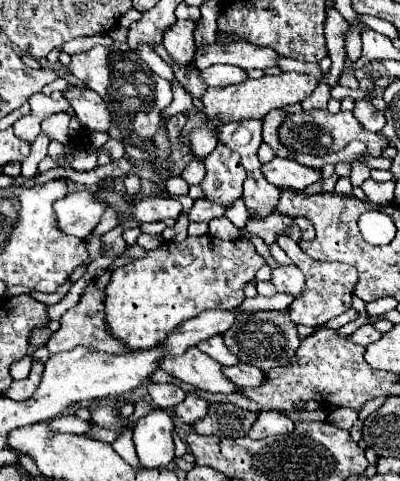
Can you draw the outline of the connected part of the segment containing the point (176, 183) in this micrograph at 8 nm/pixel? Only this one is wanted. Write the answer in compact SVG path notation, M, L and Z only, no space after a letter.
M170 176L166 180L166 188L170 192L170 196L178 196L178 194L188 194L188 184L182 176Z

